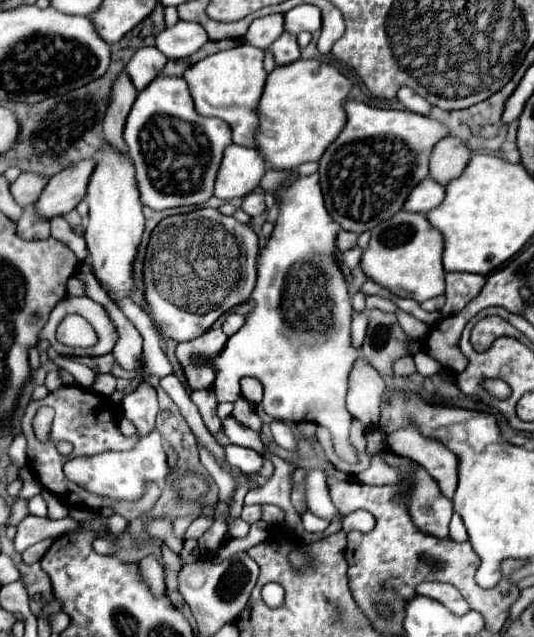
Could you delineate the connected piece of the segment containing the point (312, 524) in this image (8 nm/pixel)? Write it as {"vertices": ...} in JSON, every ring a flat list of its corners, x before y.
{"vertices":[[305,512,303,514,303,526,305,526,307,532,323,532,329,526,329,522,325,518,313,516,311,512]]}

